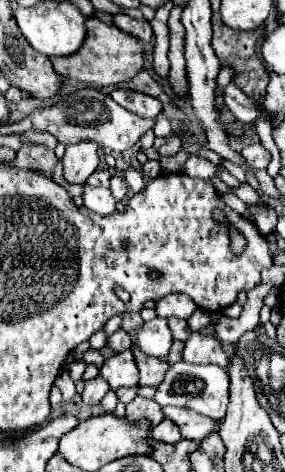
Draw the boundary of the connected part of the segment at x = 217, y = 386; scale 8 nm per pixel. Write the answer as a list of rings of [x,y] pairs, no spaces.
[[[175,363],[169,367],[163,383],[157,387],[155,401],[161,407],[175,405],[175,407],[197,411],[197,413],[211,417],[215,421],[219,421],[219,419],[223,421],[223,417],[227,413],[227,403],[229,403],[229,373],[213,364]]]

